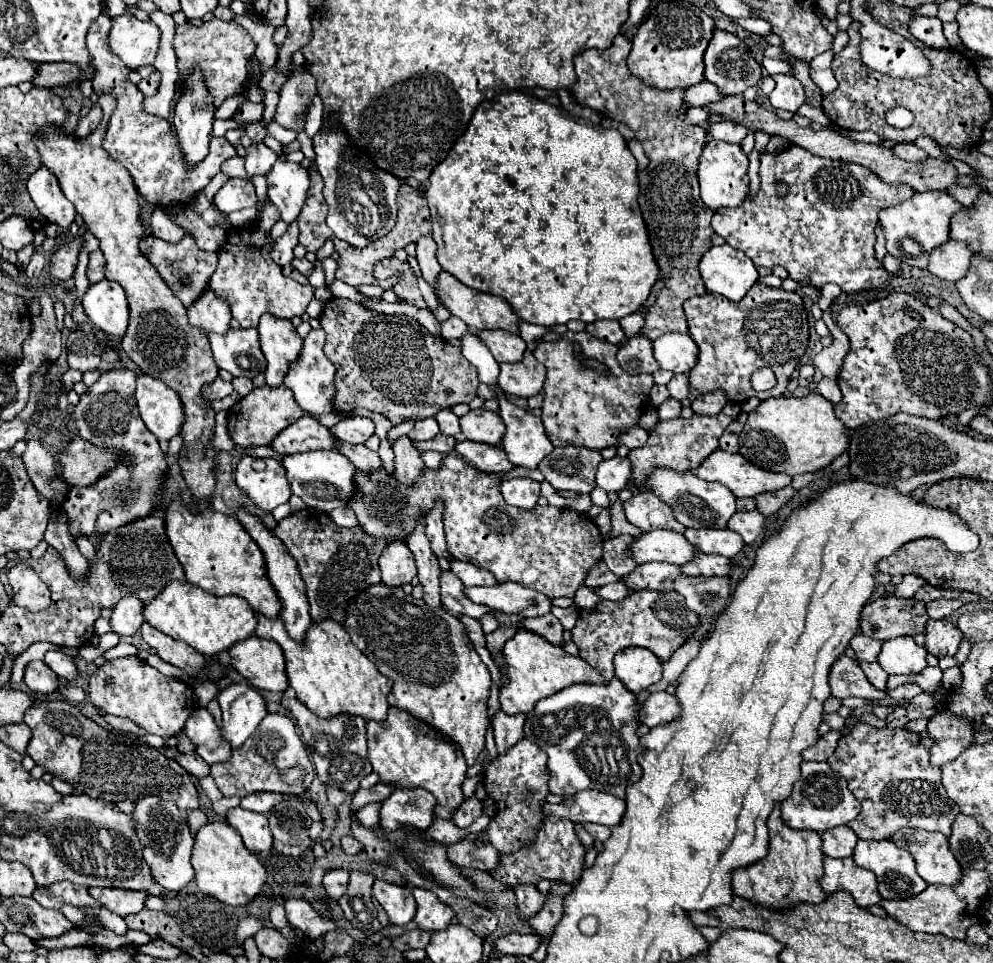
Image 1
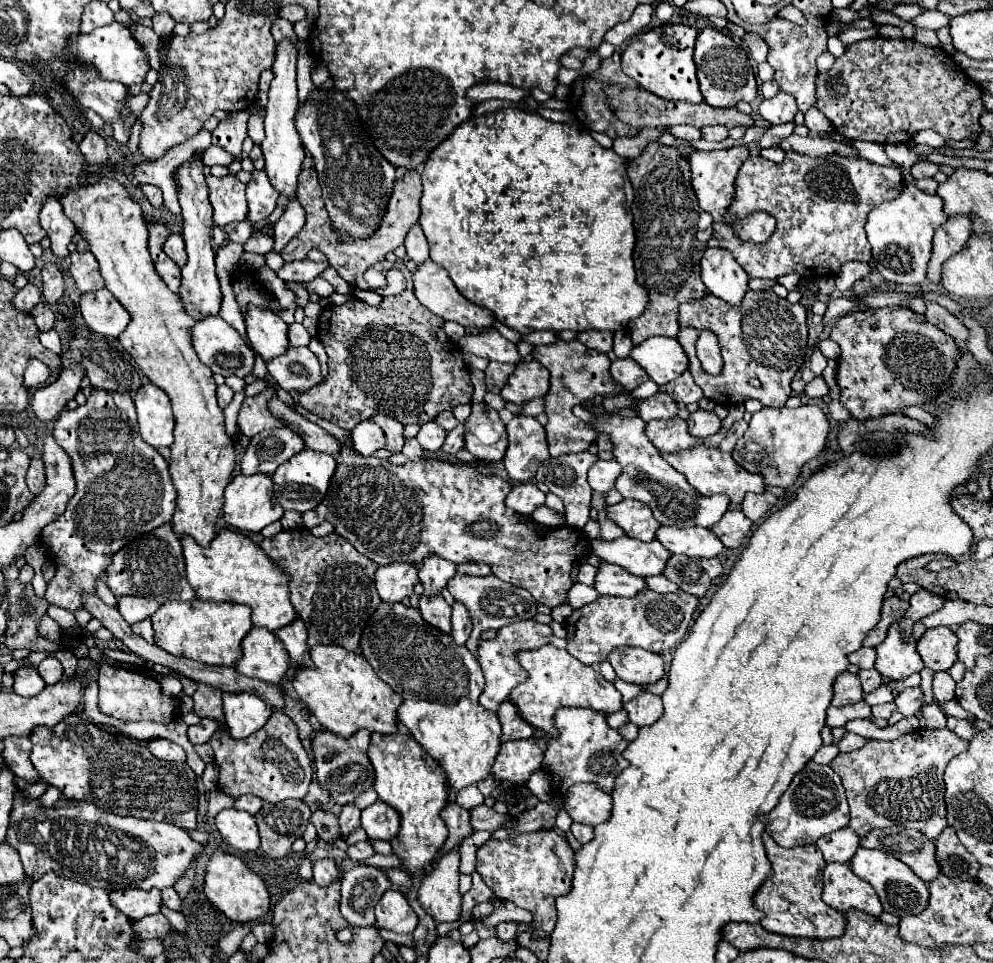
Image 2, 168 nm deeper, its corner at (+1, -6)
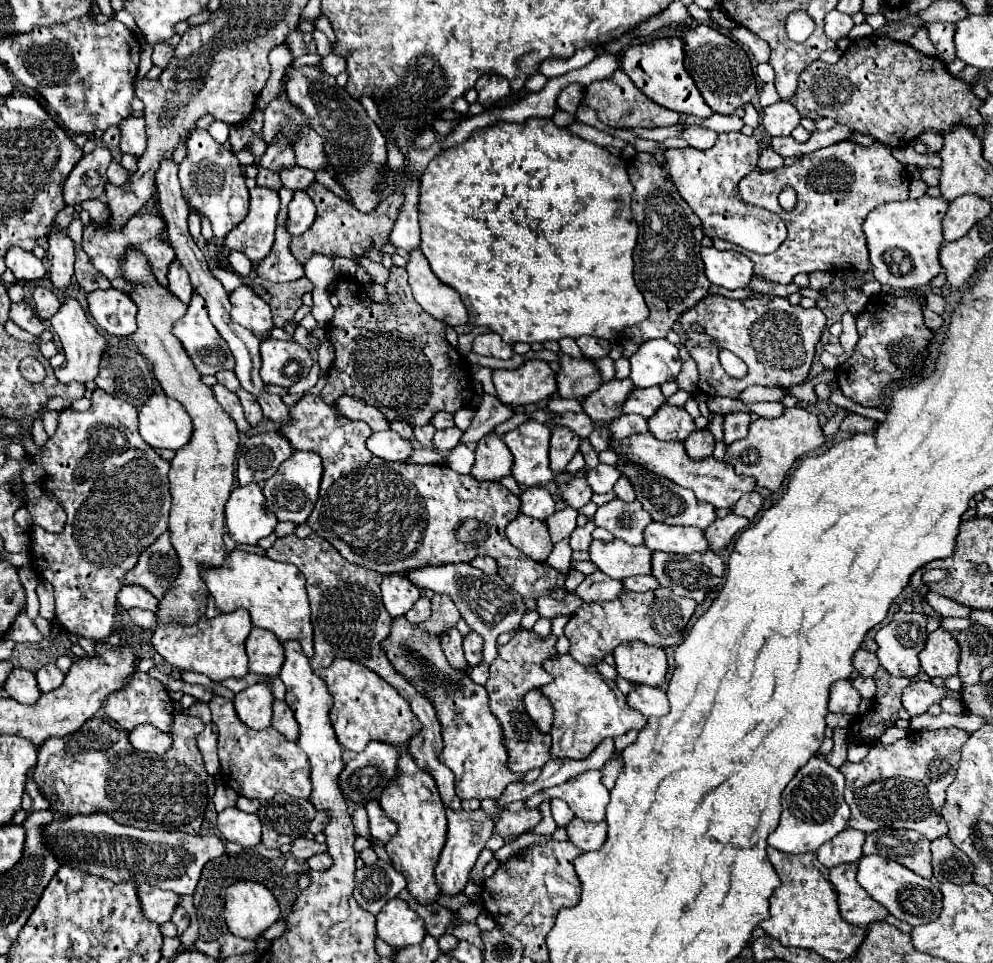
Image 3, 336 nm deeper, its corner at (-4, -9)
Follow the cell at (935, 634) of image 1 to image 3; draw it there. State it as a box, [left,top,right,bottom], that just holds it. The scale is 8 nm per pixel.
[920,628,960,678]

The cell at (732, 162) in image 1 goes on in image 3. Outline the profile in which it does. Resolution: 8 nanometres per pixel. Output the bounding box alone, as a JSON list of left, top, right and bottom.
[664,132,786,254]

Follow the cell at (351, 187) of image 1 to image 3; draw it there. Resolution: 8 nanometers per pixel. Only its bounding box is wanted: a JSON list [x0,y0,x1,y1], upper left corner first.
[286,66,388,212]

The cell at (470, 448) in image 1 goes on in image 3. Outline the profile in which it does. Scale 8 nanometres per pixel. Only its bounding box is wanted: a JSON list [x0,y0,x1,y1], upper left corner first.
[446,444,474,474]

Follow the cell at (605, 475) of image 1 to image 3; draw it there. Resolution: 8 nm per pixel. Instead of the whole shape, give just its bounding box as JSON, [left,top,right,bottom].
[588,464,620,492]

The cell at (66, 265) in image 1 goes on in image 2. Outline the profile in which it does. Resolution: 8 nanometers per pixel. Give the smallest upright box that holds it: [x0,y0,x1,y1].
[41,263,63,305]

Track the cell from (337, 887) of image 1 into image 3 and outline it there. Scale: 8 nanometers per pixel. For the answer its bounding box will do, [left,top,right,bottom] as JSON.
[308,854,332,870]

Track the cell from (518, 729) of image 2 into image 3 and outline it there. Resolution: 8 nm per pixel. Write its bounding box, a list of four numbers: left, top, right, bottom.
[524,690,552,734]

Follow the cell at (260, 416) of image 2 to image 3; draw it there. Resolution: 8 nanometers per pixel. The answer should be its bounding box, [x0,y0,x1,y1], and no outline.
[236,388,264,426]

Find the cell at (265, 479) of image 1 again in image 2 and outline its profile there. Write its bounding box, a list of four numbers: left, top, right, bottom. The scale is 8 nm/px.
[223,475,283,533]

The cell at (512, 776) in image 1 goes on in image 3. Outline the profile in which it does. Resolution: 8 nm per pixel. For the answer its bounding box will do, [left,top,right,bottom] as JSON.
[484,630,556,774]

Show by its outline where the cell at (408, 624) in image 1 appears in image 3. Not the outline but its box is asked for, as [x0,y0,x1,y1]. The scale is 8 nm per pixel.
[384,616,522,800]

